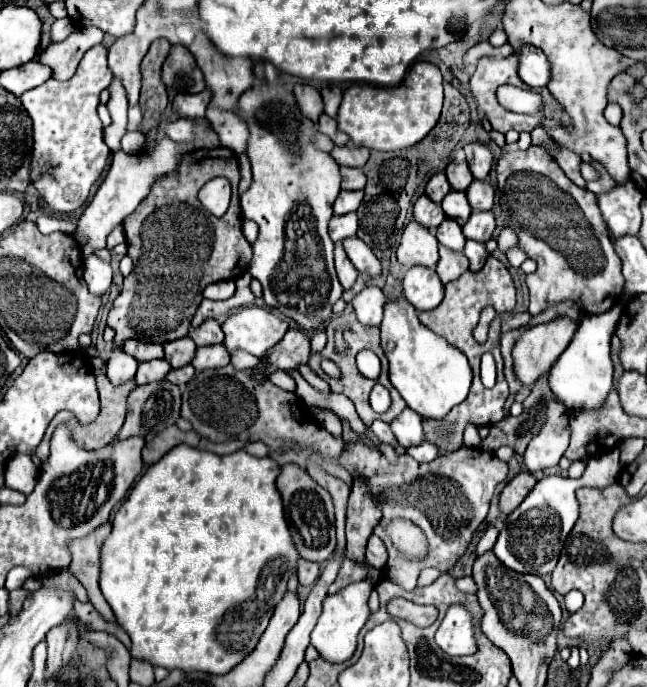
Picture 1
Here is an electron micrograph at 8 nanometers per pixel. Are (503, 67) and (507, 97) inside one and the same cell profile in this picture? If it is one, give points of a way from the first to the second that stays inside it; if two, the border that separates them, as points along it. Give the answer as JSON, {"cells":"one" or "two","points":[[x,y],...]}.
{"cells":"two","points":[[528,88],[523,89],[515,87],[514,85],[501,85],[497,89],[497,101],[506,110],[517,113],[530,114]]}

